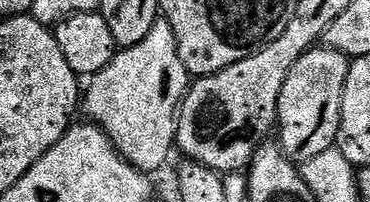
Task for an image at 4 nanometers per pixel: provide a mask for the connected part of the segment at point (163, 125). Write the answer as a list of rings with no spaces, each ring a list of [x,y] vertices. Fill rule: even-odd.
[[[159,20],[148,32],[144,40],[135,46],[119,49],[118,55],[98,74],[89,79],[90,87],[84,90],[84,114],[93,125],[98,126],[112,140],[114,147],[126,162],[130,162],[143,172],[155,172],[170,158],[170,149],[176,146],[178,132],[178,112],[182,99],[191,85],[191,75],[187,74],[184,64],[180,64],[180,56],[176,48],[176,36],[170,23]]]

